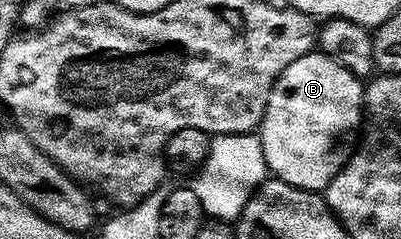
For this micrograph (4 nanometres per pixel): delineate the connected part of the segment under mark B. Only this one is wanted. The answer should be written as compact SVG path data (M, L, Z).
M313 51L306 55L302 55L302 59L294 59L294 63L290 63L290 67L286 67L286 71L282 71L282 75L274 83L274 87L270 91L268 106L264 112L264 122L260 124L258 130L258 136L262 143L262 151L264 152L264 161L268 164L269 170L271 170L279 180L290 183L299 189L310 189L313 191L327 190L329 183L334 179L334 175L344 166L346 160L344 140L355 131L356 125L358 129L358 126L361 124L364 90L365 86L362 84L361 78L355 77L350 71L346 71L346 67L342 67L337 61L335 61L335 59L333 59L333 57L328 57L324 53Z

